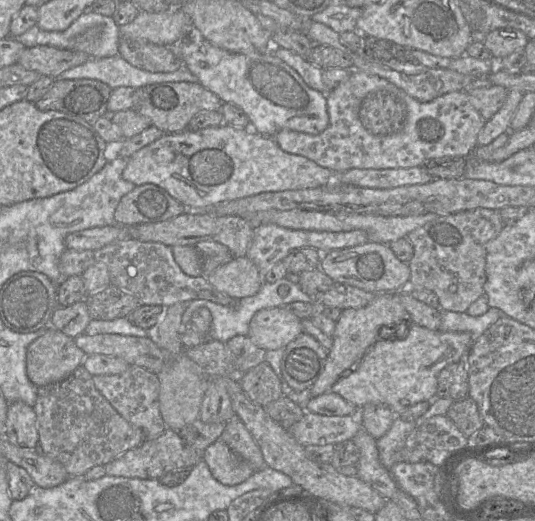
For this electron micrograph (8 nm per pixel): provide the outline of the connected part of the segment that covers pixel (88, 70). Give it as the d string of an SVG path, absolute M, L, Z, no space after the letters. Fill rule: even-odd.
M120 55L105 58L91 58L83 65L64 71L57 79L76 80L83 78L101 81L107 84L112 90L119 87L132 87L135 89L141 89L143 87L161 82L198 82L198 78L193 75L185 66L171 73L153 73L131 65Z

